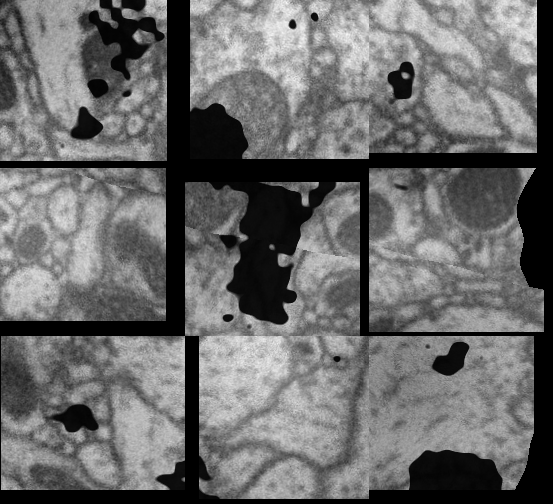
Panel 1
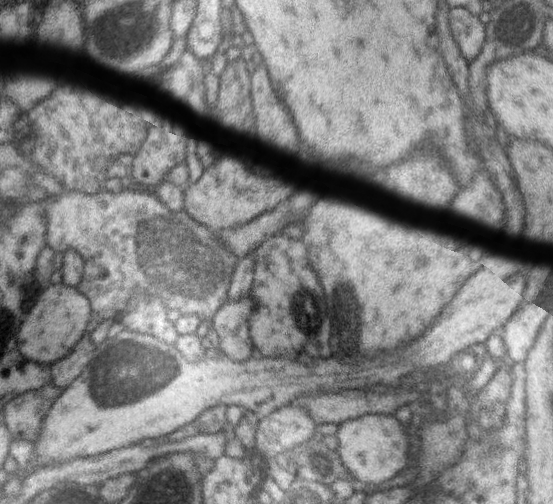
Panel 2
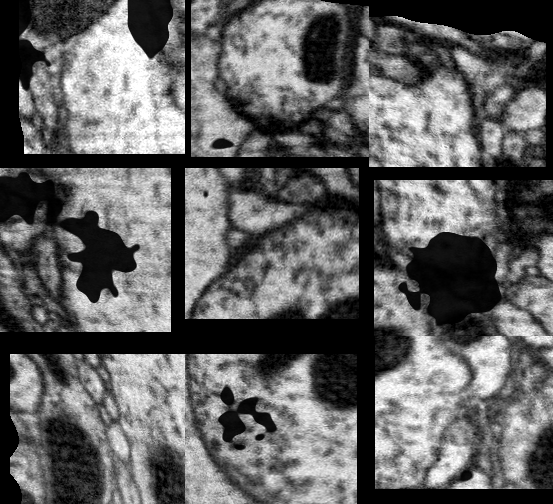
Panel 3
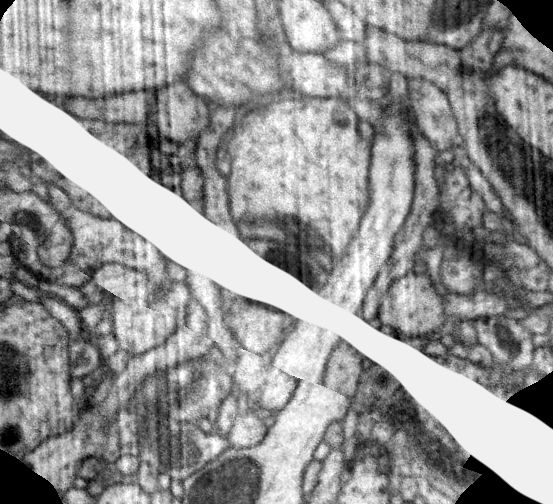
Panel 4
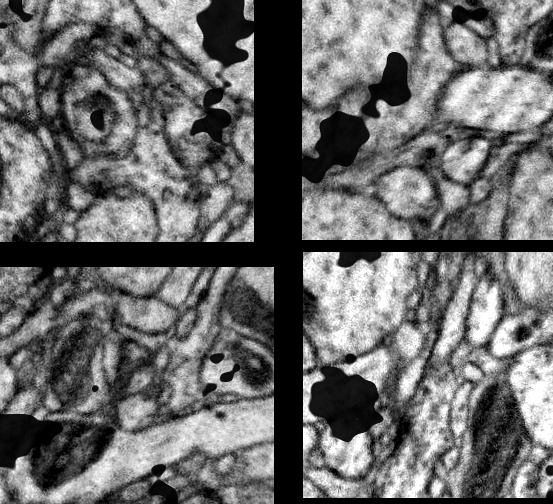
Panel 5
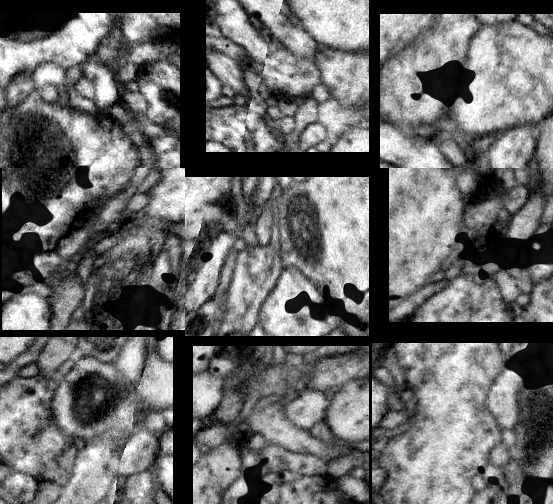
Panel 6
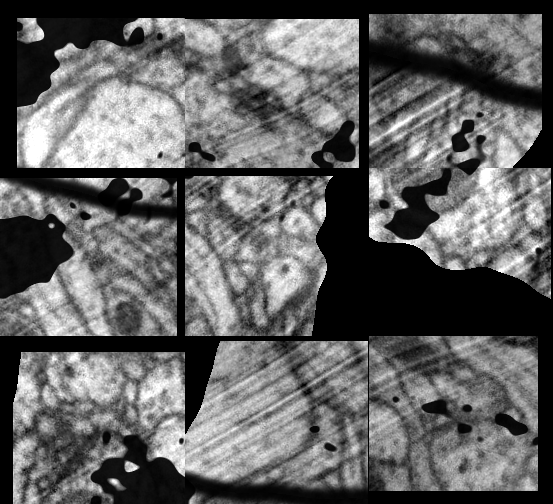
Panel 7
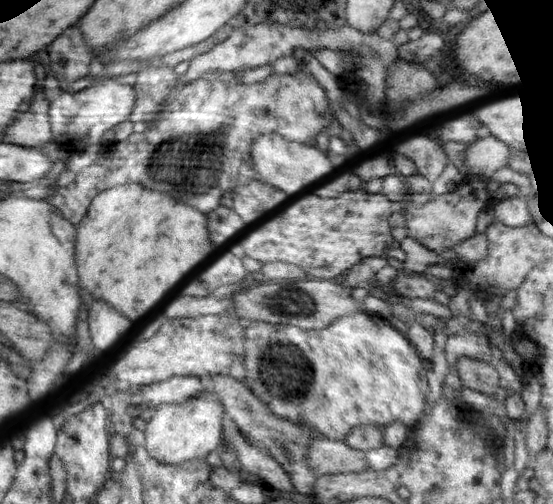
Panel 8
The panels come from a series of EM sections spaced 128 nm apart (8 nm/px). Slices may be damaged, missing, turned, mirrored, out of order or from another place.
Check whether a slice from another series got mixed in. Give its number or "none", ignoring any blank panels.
3

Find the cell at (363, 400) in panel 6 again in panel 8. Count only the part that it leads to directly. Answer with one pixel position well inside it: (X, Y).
(302, 170)

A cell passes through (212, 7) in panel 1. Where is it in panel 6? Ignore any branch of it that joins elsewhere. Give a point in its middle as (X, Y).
(27, 320)

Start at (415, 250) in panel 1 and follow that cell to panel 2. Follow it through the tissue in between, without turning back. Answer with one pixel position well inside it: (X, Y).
(206, 34)

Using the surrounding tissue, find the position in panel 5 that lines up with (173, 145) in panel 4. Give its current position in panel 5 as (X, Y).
(234, 170)

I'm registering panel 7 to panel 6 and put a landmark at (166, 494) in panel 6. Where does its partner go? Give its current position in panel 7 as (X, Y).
(273, 227)

